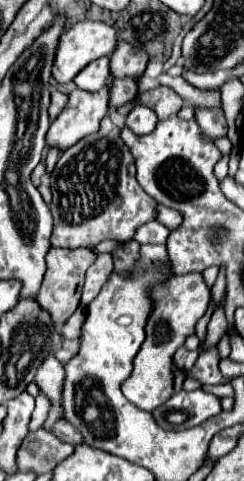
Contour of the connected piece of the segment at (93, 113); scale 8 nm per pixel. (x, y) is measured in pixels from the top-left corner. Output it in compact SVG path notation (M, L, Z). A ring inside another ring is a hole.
M109 84L99 92L83 92L75 88L69 94L65 110L51 122L47 144L67 150L81 138L99 130L101 120L109 112Z

